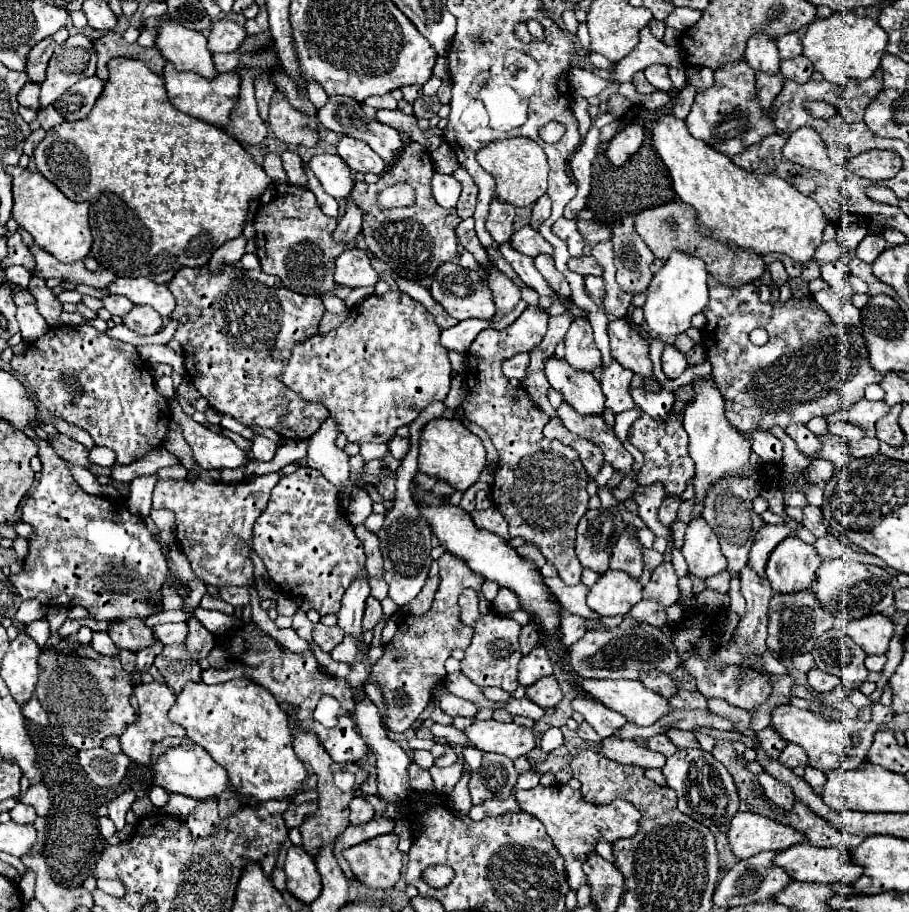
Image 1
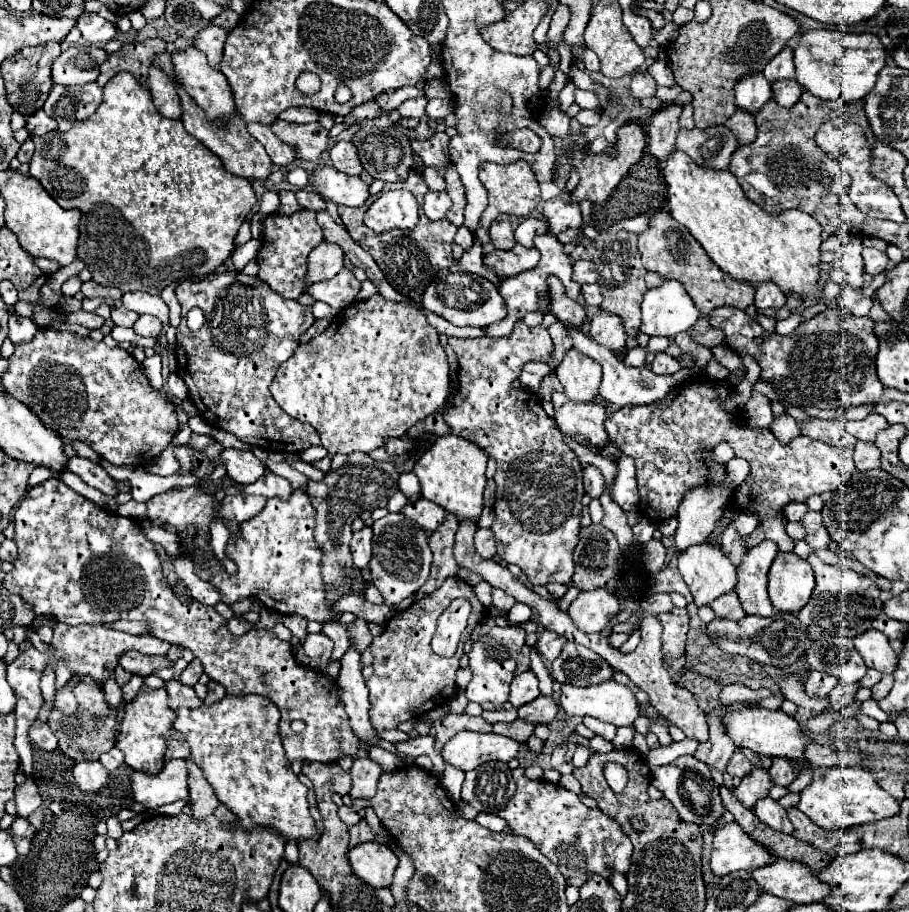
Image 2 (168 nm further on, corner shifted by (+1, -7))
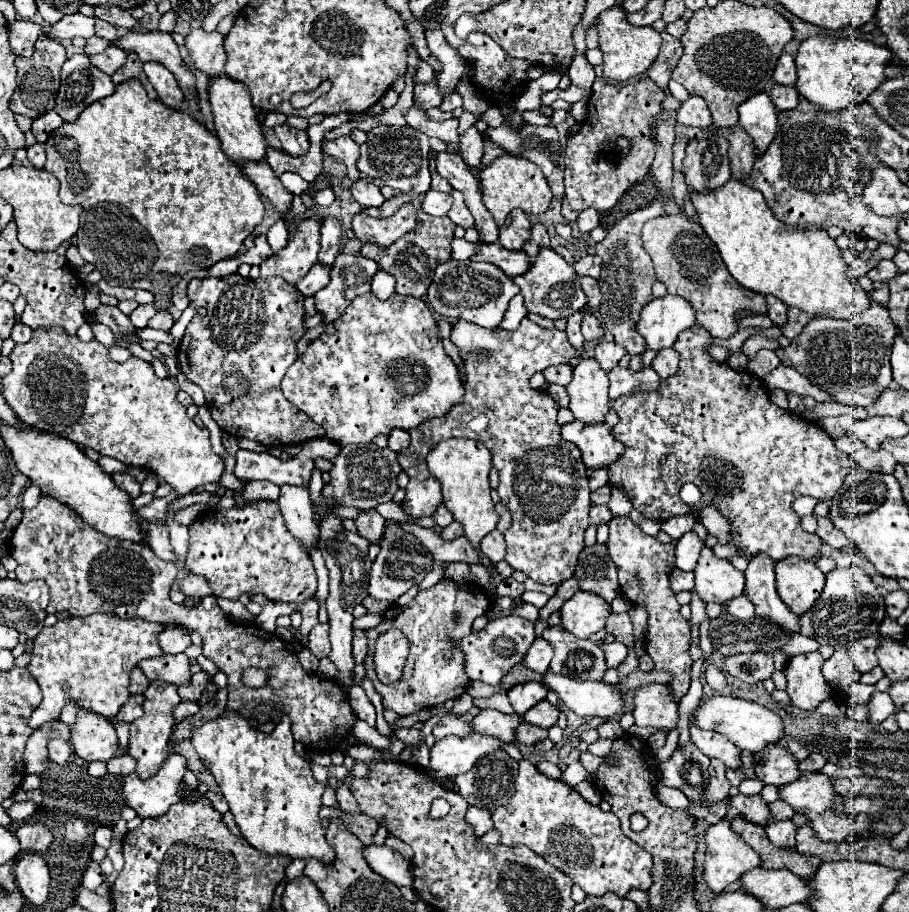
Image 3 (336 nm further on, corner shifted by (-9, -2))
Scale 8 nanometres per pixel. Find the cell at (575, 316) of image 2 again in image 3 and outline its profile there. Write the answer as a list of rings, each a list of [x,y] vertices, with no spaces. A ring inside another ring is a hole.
[[[583,308],[581,314],[583,314],[583,324],[581,324],[583,338],[589,340],[589,342],[595,342],[595,340],[603,338],[605,328],[603,328],[603,324],[599,322],[599,318],[597,318],[591,310],[587,310],[587,308]]]

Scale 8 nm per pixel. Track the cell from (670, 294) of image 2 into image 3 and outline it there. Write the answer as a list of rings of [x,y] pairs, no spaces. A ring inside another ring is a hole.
[[[667,294],[653,298],[641,312],[637,330],[645,336],[647,348],[661,350],[673,346],[677,336],[695,324],[695,310],[683,296]]]

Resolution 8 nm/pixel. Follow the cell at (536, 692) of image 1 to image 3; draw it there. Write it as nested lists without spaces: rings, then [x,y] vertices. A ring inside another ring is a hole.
[[[541,700],[539,704],[535,704],[533,708],[527,710],[523,720],[529,724],[535,724],[535,726],[541,726],[541,728],[551,728],[559,720],[559,708],[547,700]]]

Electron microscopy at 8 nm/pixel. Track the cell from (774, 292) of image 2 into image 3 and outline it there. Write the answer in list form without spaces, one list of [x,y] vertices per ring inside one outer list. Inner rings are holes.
[[[777,296],[767,298],[767,316],[775,322],[775,326],[783,326],[787,322],[787,304]]]

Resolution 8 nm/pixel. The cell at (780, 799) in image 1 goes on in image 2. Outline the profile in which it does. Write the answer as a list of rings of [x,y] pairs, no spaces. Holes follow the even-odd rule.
[[[769,797],[761,799],[755,805],[755,815],[761,823],[765,823],[767,827],[771,827],[775,831],[781,831],[781,833],[791,833],[793,831],[793,825],[787,817],[787,811],[777,801],[773,801]]]

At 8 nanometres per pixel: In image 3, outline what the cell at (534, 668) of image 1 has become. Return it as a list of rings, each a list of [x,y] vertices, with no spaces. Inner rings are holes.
[[[525,682],[525,684],[517,684],[507,692],[511,706],[515,708],[515,712],[519,716],[523,716],[531,706],[535,706],[537,702],[541,702],[547,696],[547,688],[543,682]]]

